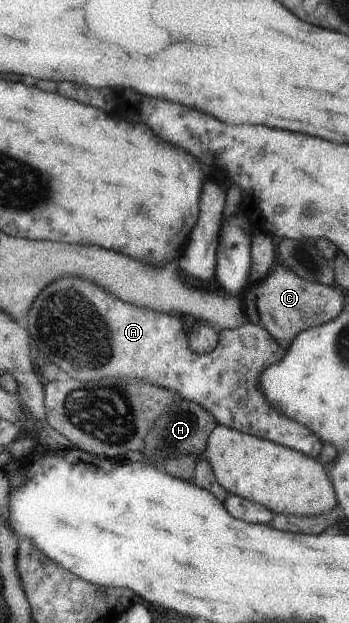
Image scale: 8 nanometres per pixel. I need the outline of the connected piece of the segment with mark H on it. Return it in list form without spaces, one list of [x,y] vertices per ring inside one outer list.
[[[181,400],[165,406],[163,412],[153,420],[152,425],[145,435],[143,444],[143,462],[159,467],[161,458],[169,458],[173,454],[190,454],[199,457],[207,448],[209,433],[216,428],[218,422],[213,415],[205,410],[201,403]]]

